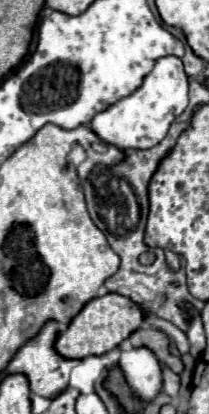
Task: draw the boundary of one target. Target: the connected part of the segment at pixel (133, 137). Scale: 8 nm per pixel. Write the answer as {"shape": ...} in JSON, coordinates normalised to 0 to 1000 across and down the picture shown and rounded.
{"shape":[[[785,135],[766,140],[727,174],[689,188],[689,203],[641,217],[622,232],[574,237],[507,266],[469,271],[431,309],[536,353],[584,362],[612,357],[727,357],[746,353],[794,324],[813,300],[890,266],[900,256],[900,184],[880,174],[880,155],[852,135]]]}

